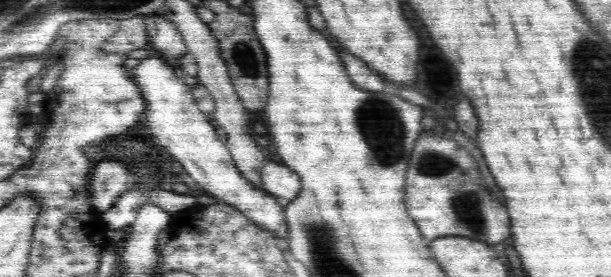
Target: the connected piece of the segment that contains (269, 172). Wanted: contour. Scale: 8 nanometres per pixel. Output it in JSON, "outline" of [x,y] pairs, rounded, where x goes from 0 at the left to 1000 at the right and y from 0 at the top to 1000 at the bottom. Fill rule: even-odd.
{"outline":[[[437,574],[427,632],[429,682],[452,715],[468,715],[476,726],[491,700],[491,635],[462,588]]]}

